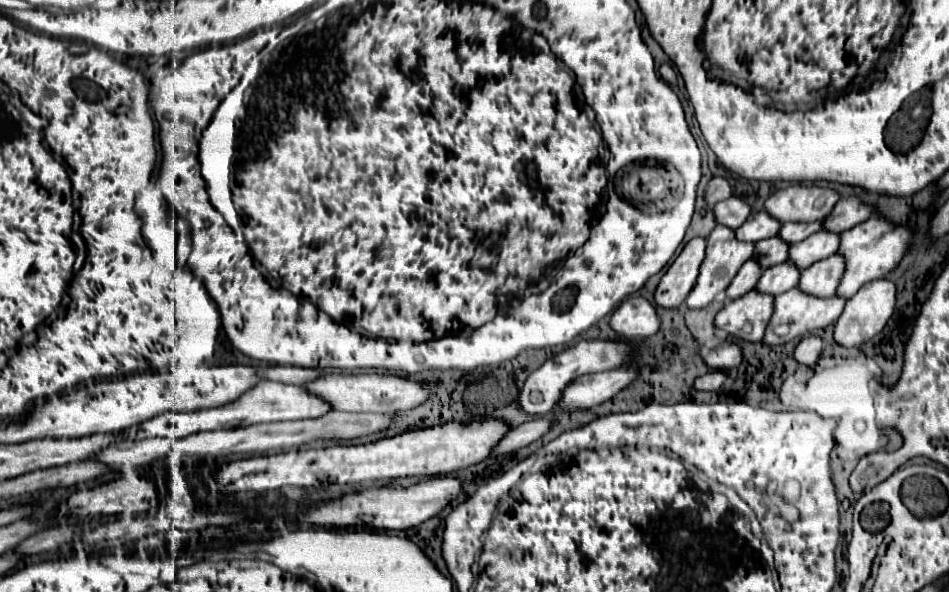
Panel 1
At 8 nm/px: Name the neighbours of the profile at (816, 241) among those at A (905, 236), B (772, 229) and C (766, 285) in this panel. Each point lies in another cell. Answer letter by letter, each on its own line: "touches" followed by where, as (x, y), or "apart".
A: touches (839, 242)
B: apart
C: touches (795, 263)

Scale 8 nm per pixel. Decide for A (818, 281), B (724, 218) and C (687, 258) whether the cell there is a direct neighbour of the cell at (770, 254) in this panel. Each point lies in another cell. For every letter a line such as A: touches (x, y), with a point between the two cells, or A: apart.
A: apart
B: apart
C: apart

